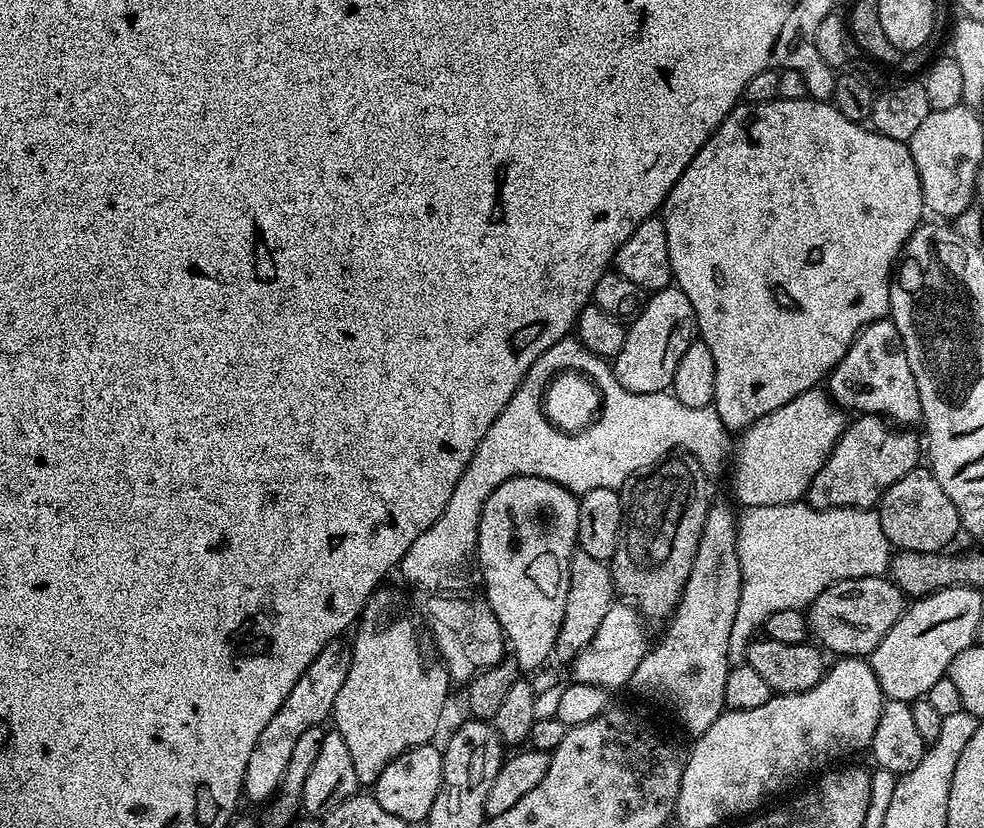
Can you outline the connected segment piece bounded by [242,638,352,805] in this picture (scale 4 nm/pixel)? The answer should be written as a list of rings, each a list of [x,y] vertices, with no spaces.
[[[341,638],[322,646],[322,654],[318,654],[318,658],[314,658],[314,662],[306,666],[306,674],[302,674],[298,682],[294,682],[294,690],[290,690],[286,702],[278,706],[278,714],[270,718],[266,730],[262,730],[258,743],[250,753],[250,762],[246,762],[242,793],[245,801],[263,805],[280,791],[286,765],[294,755],[294,745],[298,738],[302,738],[302,734],[306,734],[306,730],[321,727],[325,723],[323,720],[327,721],[331,717],[334,698],[338,698],[338,690],[342,682],[346,682],[346,674],[350,674],[351,665],[352,645],[347,639]]]

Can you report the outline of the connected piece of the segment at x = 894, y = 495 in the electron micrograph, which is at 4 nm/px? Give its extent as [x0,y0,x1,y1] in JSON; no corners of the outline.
[878,466,962,552]

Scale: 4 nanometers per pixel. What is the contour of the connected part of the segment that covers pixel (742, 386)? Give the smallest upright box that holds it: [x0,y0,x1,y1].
[662,98,925,428]

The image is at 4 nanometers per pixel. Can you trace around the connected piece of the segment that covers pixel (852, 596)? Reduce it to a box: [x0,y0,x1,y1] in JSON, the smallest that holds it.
[806,576,906,657]

